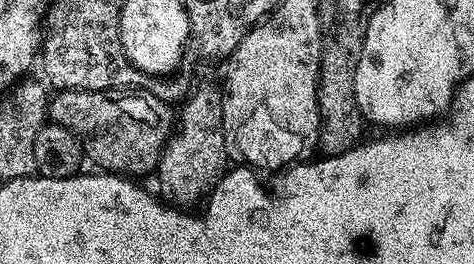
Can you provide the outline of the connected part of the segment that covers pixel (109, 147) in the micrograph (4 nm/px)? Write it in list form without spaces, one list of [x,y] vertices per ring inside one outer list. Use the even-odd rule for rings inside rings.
[[[62,90],[52,95],[47,107],[50,123],[57,123],[73,130],[84,150],[84,157],[93,161],[94,167],[105,172],[122,176],[150,174],[156,171],[161,154],[175,129],[175,114],[169,111],[165,102],[160,102],[157,94],[144,92],[122,92],[120,90]]]

